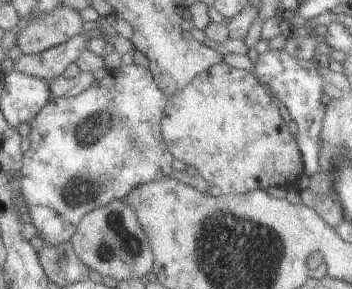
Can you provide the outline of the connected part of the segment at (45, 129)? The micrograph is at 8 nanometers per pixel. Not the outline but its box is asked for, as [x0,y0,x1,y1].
[17,63,172,246]

